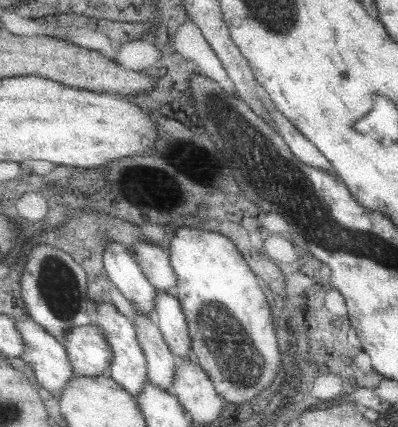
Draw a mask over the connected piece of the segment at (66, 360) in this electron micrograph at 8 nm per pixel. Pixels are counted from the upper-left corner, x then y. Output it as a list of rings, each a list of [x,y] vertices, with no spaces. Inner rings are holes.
[[[24,315],[18,324],[27,340],[25,360],[29,359],[34,365],[30,372],[35,381],[56,398],[63,397],[76,376],[67,344],[49,333],[31,315]]]

